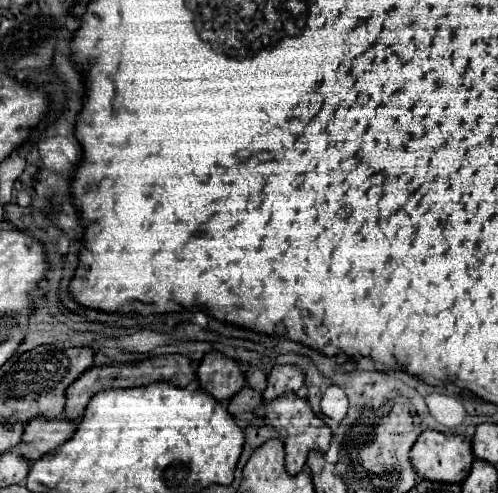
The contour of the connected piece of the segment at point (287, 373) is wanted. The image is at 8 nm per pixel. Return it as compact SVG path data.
M274 365L274 369L268 375L268 387L264 391L264 399L272 401L282 393L286 393L288 389L298 391L302 385L304 385L304 371L300 371L300 367Z

